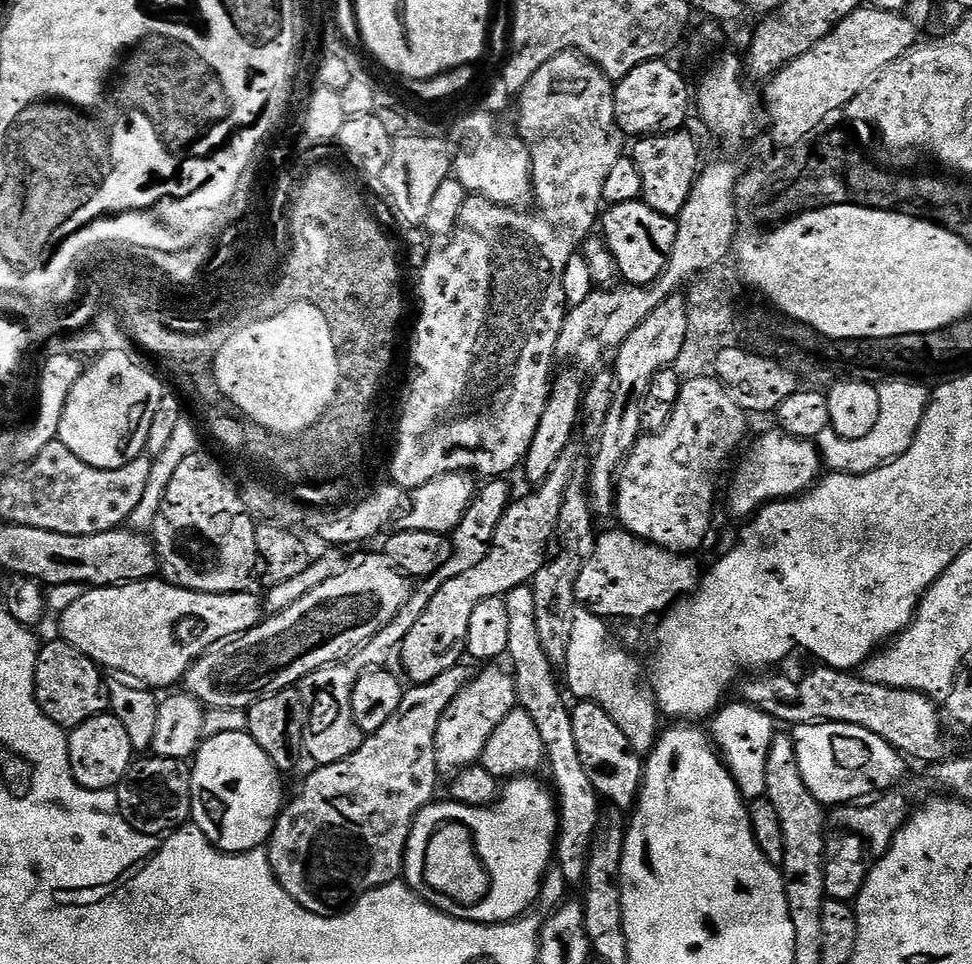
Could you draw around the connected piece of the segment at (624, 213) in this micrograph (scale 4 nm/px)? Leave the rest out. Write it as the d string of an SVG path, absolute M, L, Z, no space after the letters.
M643 199L626 200L611 205L604 216L603 243L610 253L617 273L625 276L632 286L651 284L660 279L661 272L668 267L670 253L676 237L676 221L654 210Z

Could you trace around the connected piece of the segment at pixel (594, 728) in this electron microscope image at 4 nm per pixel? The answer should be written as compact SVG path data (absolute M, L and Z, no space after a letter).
M576 702L571 705L574 722L574 742L578 742L578 754L582 757L582 766L586 766L586 774L590 782L594 782L594 790L602 798L608 796L616 808L631 809L640 795L640 785L644 782L644 760L631 749L626 735L618 730L618 725L602 710L602 706L591 703Z

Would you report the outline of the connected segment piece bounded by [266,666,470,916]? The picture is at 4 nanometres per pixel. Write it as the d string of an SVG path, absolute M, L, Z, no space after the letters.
M464 666L446 670L425 684L409 687L404 693L394 718L382 730L365 735L354 754L342 762L321 764L304 780L300 793L285 803L267 849L270 866L286 894L308 912L319 916L335 916L356 903L370 890L395 884L404 870L404 851L410 838L412 823L427 804L433 803L436 792L436 735L438 722L450 702L468 685L470 672Z

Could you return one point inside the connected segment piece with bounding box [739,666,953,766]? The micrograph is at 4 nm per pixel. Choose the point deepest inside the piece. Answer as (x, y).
(909, 721)

